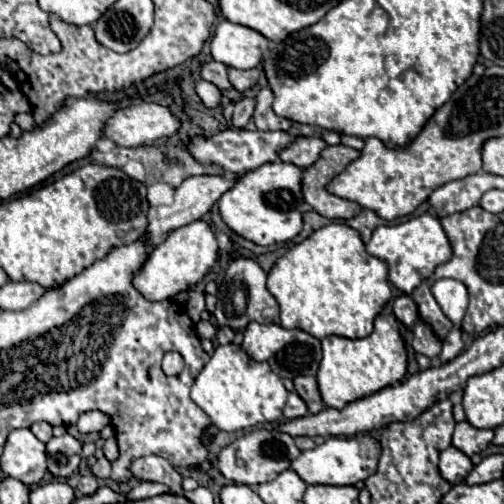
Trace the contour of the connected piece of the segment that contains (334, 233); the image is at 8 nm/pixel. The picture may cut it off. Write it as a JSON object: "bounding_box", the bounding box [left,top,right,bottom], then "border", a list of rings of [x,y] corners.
{"bounding_box":[268,224,392,340],"border":[[[328,224],[312,232],[304,242],[290,248],[270,270],[268,290],[280,306],[280,324],[284,328],[300,328],[314,338],[322,340],[326,336],[344,338],[366,338],[372,334],[374,318],[382,312],[392,296],[388,282],[388,264],[366,252],[364,242],[358,232],[346,224]]]}

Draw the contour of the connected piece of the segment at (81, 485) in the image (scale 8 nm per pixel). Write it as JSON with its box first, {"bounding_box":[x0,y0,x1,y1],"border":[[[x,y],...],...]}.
{"bounding_box":[78,474,98,496],"border":[[[94,474],[90,476],[82,476],[80,482],[78,482],[78,490],[84,494],[84,496],[90,496],[98,490],[98,478]]]}

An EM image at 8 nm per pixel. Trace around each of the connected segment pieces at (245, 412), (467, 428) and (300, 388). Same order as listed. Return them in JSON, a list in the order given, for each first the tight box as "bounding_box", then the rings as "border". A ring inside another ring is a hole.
[{"bounding_box":[192,344,288,432],"border":[[[228,344],[218,346],[210,362],[196,376],[192,386],[192,400],[220,430],[238,432],[284,420],[282,408],[288,400],[288,390],[284,388],[280,376],[270,370],[268,362],[252,360],[240,346]]]},{"bounding_box":[452,422,494,456],"border":[[[460,422],[456,424],[454,436],[452,436],[452,444],[462,450],[466,456],[472,454],[480,454],[488,448],[488,444],[492,442],[494,432],[492,430],[478,430],[474,426],[470,426],[468,422]]]},{"bounding_box":[294,376,326,414],"border":[[[296,376],[294,378],[294,390],[306,402],[306,406],[308,406],[308,410],[312,414],[316,414],[316,412],[326,408],[322,404],[322,398],[320,398],[320,392],[318,392],[318,384],[316,384],[314,376]]]}]

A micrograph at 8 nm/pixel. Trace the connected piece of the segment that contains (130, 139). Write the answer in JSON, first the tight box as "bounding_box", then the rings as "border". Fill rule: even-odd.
{"bounding_box":[104,102,180,146],"border":[[[136,102],[118,110],[104,128],[104,136],[118,146],[152,144],[158,138],[176,134],[180,120],[166,108],[154,102]]]}

